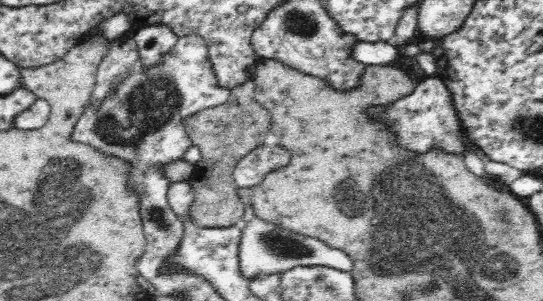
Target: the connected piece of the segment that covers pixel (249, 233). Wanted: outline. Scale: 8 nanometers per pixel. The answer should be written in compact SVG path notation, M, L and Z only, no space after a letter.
M246 203L245 206L241 229L243 233L239 248L239 265L240 272L248 281L254 279L254 277L270 275L270 273L281 275L297 266L322 265L342 272L352 272L354 270L353 260L344 251L332 249L332 247L320 243L316 238L299 235L274 222L264 221L256 217L254 208L249 203Z

